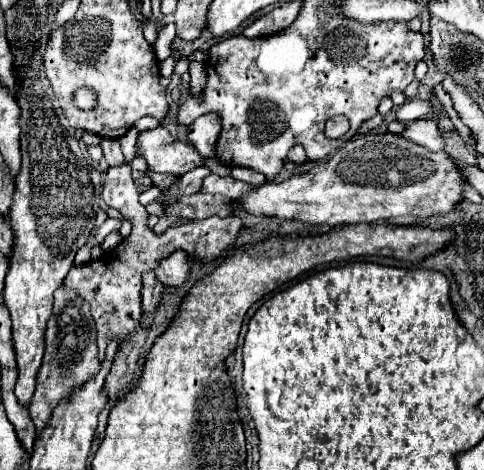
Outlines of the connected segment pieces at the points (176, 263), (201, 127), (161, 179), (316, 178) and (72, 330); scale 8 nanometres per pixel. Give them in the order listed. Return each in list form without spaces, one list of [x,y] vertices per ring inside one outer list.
[[[184,250],[172,252],[170,256],[166,256],[166,260],[160,260],[160,264],[154,268],[154,272],[156,272],[158,280],[164,282],[166,286],[180,288],[190,276],[188,254]]]
[[[216,112],[200,116],[190,124],[189,129],[188,142],[192,142],[204,158],[212,158],[216,150],[216,140],[220,136],[220,116],[216,116]]]
[[[149,169],[146,170],[146,173],[151,178],[152,184],[158,188],[170,188],[176,182],[176,176],[170,176],[170,174],[156,173]]]
[[[364,134],[360,138],[350,140],[344,148],[336,150],[332,158],[324,164],[316,164],[312,172],[296,174],[280,184],[266,182],[260,188],[252,188],[252,192],[244,198],[242,208],[250,214],[278,216],[288,220],[302,220],[308,224],[358,224],[358,222],[376,222],[390,220],[398,216],[436,216],[446,214],[450,208],[456,208],[460,200],[464,200],[462,190],[466,184],[466,176],[454,166],[452,158],[446,152],[430,152],[410,140],[404,140],[396,134]]]
[[[62,286],[54,292],[54,312],[48,320],[44,338],[46,338],[46,352],[42,358],[40,372],[36,376],[36,390],[30,400],[30,418],[36,424],[38,432],[42,432],[40,428],[44,428],[46,422],[50,420],[52,408],[56,408],[56,404],[62,398],[70,396],[72,388],[82,386],[100,370],[96,326],[90,316],[88,302],[84,302],[76,290],[68,290]]]

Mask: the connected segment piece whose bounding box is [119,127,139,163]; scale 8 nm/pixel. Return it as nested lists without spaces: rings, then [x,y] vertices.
[[[133,127],[119,140],[127,163],[130,163],[136,156],[135,145],[138,135],[139,131]]]

